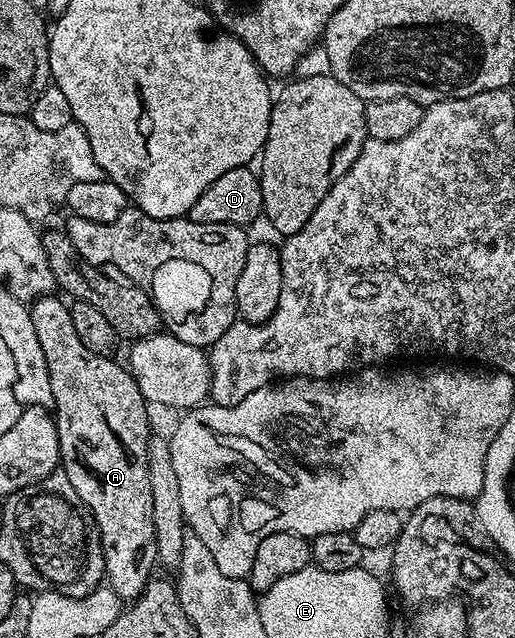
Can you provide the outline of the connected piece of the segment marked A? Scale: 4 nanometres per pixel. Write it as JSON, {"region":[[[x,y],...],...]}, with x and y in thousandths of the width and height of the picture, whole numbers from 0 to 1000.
{"region":[[[109,461],[76,464],[72,470],[60,472],[58,481],[66,498],[66,519],[74,524],[74,538],[82,541],[82,556],[89,560],[89,580],[97,580],[97,611],[101,613],[99,638],[105,641],[105,657],[113,674],[113,699],[117,701],[115,732],[136,749],[136,762],[151,768],[151,781],[159,781],[165,798],[175,804],[186,829],[194,834],[194,854],[202,864],[202,901],[208,920],[219,928],[227,928],[235,942],[262,944],[276,931],[276,925],[297,908],[295,889],[305,889],[307,873],[303,868],[303,832],[299,831],[299,779],[291,776],[291,737],[287,735],[287,644],[291,635],[282,627],[276,611],[268,611],[268,599],[256,591],[239,569],[223,571],[217,558],[183,555],[183,549],[167,549],[167,541],[159,530],[151,530],[151,522],[144,517],[144,498],[140,484],[130,475],[122,476],[115,470],[118,466]]]}

